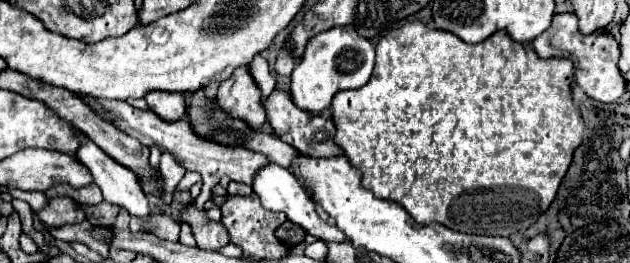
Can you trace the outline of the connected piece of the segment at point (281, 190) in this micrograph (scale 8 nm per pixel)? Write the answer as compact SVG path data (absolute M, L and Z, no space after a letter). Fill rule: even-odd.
M276 163L260 169L253 180L252 188L254 193L260 198L262 206L272 212L284 212L288 216L288 220L292 220L294 224L302 226L308 234L320 238L320 240L330 240L330 242L340 242L344 240L344 232L340 232L336 226L330 226L326 222L322 222L316 214L315 204L307 194L306 190L300 184L296 176L290 174L287 169L281 167Z

